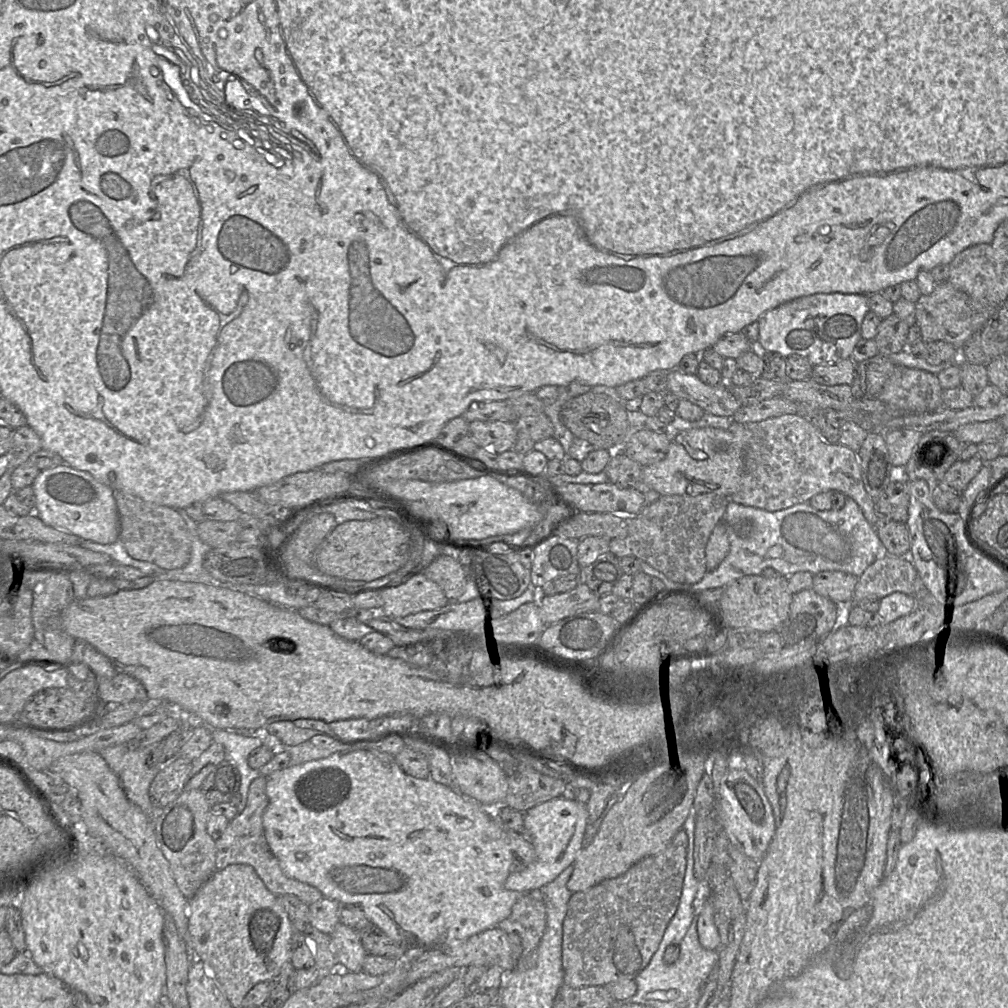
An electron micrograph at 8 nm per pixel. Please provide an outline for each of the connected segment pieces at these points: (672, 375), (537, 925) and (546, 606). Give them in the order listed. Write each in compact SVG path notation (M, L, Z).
M677 370L668 372L667 390L715 416L732 417L742 405L727 386L709 386L693 375Z
M541 889L522 893L511 914L498 924L506 933L517 934L523 946L522 959L538 947L547 926L546 905Z
M579 584L574 589L556 595L540 595L539 616L548 626L576 614L597 611L600 597L586 585Z

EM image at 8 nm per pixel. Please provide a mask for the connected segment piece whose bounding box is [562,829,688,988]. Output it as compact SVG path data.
M680 829L664 850L641 859L624 874L603 880L587 890L572 893L562 926L563 984L572 988L605 986L634 979L648 965L680 901L687 847L688 836Z

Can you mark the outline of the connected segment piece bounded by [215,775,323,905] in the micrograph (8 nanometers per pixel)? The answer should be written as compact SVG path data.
M265 776L255 778L249 787L247 804L244 810L230 820L223 834L215 841L216 869L221 870L231 864L247 864L253 867L266 888L276 896L291 894L298 897L306 905L311 905L323 898L322 893L315 887L287 877L266 840L263 826L263 814L269 799L266 793Z

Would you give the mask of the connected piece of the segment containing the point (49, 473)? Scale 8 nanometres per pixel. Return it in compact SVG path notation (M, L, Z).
M62 464L40 471L31 486L35 494L33 512L46 525L99 544L112 544L118 540L119 515L114 491L88 472Z

